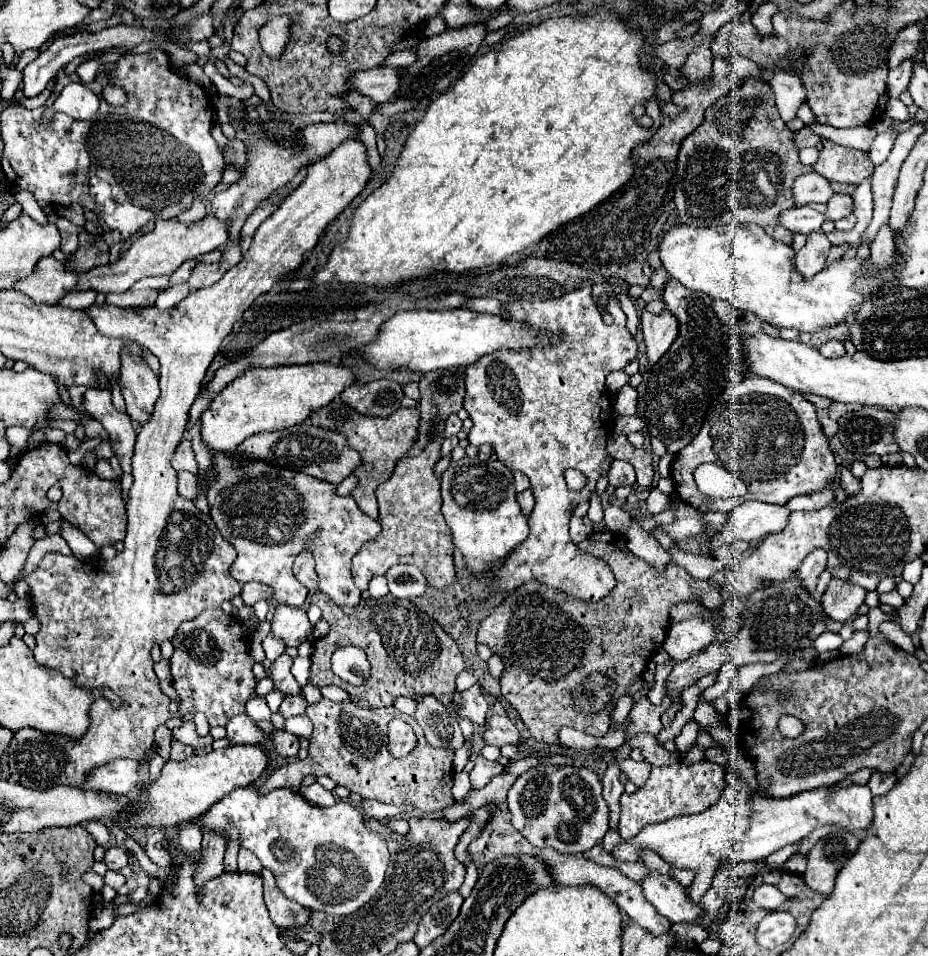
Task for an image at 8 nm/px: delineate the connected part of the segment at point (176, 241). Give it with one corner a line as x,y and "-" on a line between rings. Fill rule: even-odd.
207,215
195,223
181,223
179,219
157,221
155,229
151,233
137,237
117,263
93,267
93,269
85,271
79,277
77,291
95,289
95,291
103,291
103,293
109,293
109,291
123,293
139,279
155,277
155,275
171,275
183,261
189,261
193,257
199,257
213,249
219,249
227,241
229,241
229,221
221,221
213,215

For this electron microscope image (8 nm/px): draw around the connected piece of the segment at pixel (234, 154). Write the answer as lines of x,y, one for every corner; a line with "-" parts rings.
215,123
213,129
211,129
211,135
213,139
217,141
221,153
223,153
223,159
227,165
233,165
235,169
241,171
241,175
245,175
245,165
247,165
247,145
241,141
241,139
227,139
223,133
221,133
221,127

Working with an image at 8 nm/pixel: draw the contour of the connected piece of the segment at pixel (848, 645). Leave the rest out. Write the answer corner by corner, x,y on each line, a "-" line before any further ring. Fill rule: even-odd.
856,631
853,633
850,641
845,641
839,649
841,654
856,655
859,653
869,638
869,631

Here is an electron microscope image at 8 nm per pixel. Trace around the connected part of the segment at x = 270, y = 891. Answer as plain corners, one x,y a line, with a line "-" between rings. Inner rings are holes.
261,871
263,877
263,889
265,889
265,905
269,909
269,915
277,927
301,927
307,923
309,911
305,911
295,901
287,899
275,885
275,879
269,871

